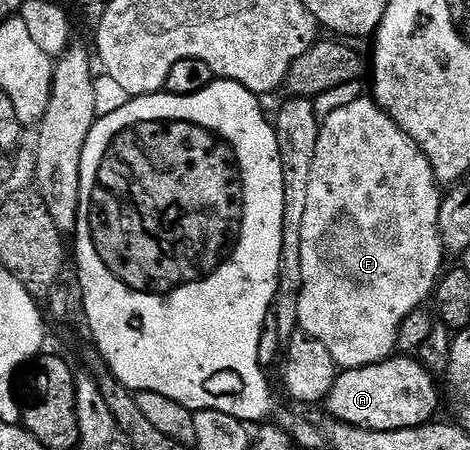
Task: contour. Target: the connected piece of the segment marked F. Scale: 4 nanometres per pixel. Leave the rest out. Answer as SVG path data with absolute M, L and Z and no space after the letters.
M361 96L346 108L338 108L338 112L323 115L318 136L318 148L314 148L314 165L310 168L310 184L306 191L306 213L302 216L302 232L300 233L300 256L302 260L302 276L300 299L298 300L299 329L314 340L326 344L326 352L336 361L337 367L353 370L370 364L385 362L397 353L396 337L398 328L410 312L421 309L424 301L433 297L436 283L442 277L440 265L446 261L444 245L438 232L438 212L442 197L434 172L430 168L430 160L402 132L402 128L385 110L376 105L371 97Z

